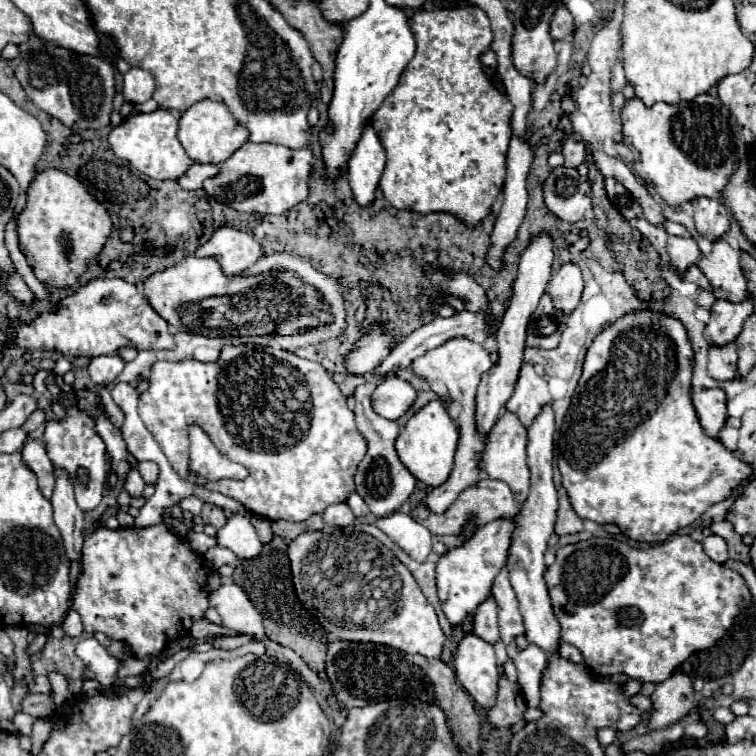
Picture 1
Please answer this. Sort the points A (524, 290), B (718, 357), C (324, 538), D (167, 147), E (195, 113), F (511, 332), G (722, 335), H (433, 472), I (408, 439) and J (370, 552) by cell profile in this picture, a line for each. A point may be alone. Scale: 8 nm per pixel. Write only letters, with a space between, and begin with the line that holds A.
A F
B
C J
D
E
G
H I

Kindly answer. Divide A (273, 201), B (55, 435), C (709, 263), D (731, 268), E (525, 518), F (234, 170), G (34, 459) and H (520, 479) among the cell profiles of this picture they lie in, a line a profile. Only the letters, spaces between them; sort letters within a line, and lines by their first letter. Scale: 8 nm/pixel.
A F
B
C D
E
G
H

